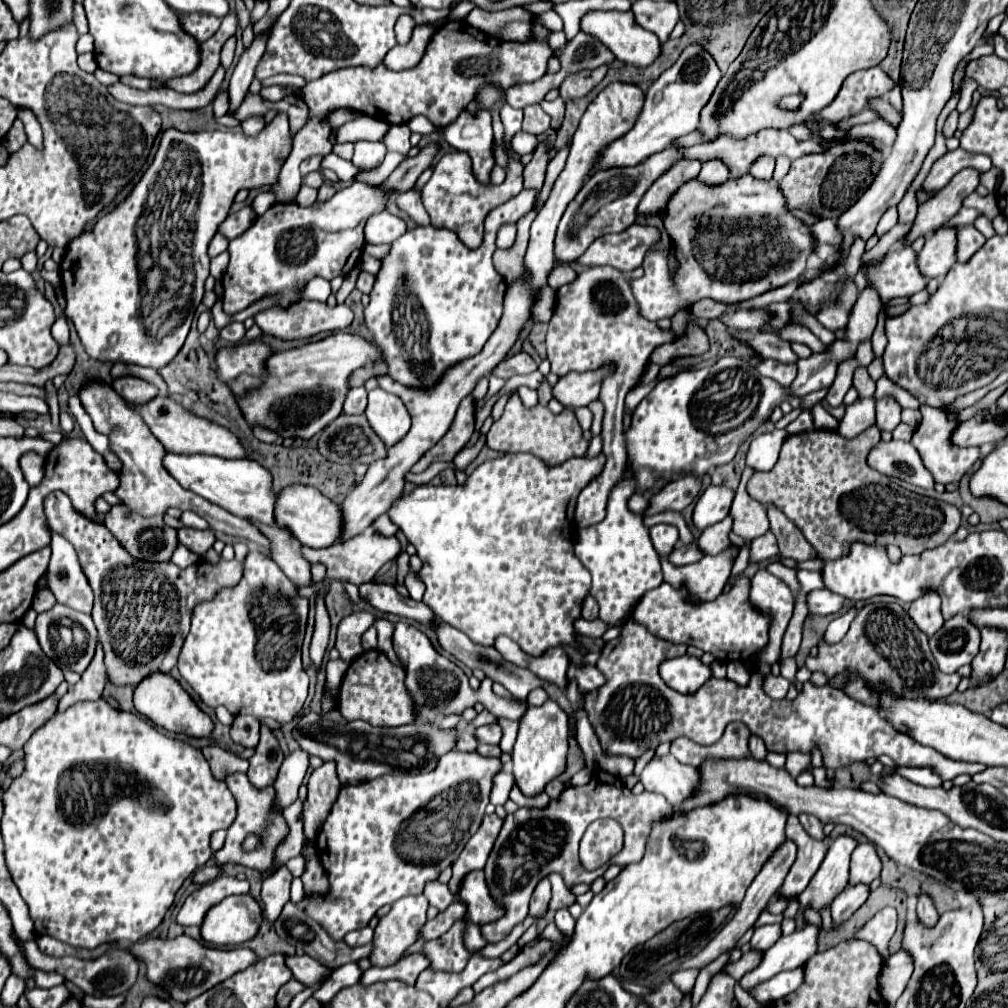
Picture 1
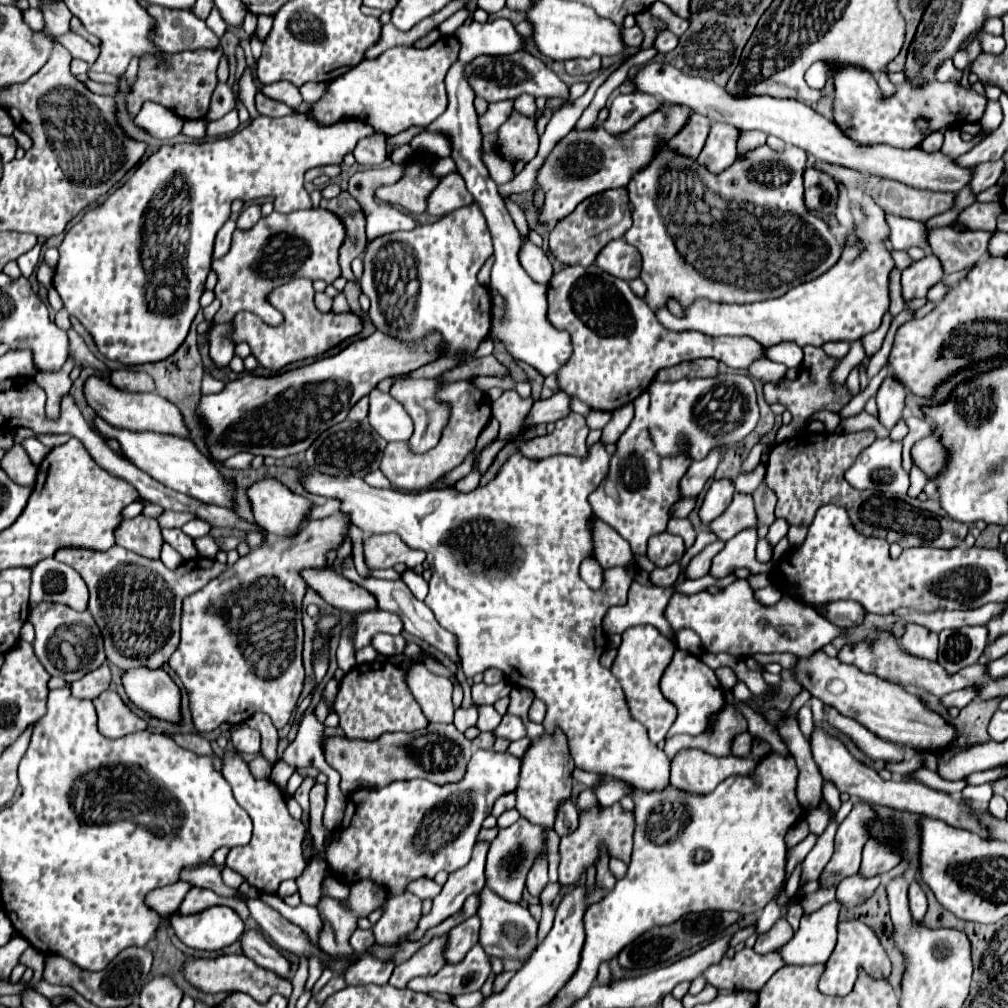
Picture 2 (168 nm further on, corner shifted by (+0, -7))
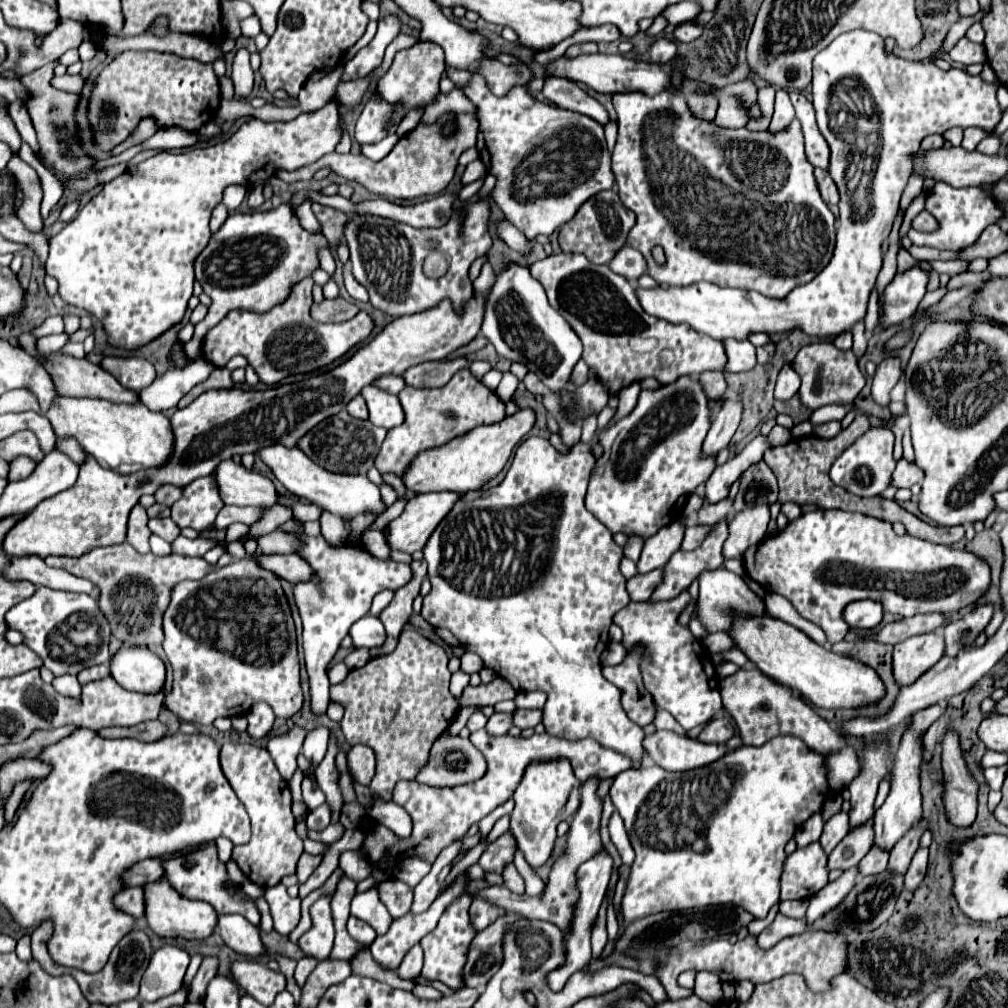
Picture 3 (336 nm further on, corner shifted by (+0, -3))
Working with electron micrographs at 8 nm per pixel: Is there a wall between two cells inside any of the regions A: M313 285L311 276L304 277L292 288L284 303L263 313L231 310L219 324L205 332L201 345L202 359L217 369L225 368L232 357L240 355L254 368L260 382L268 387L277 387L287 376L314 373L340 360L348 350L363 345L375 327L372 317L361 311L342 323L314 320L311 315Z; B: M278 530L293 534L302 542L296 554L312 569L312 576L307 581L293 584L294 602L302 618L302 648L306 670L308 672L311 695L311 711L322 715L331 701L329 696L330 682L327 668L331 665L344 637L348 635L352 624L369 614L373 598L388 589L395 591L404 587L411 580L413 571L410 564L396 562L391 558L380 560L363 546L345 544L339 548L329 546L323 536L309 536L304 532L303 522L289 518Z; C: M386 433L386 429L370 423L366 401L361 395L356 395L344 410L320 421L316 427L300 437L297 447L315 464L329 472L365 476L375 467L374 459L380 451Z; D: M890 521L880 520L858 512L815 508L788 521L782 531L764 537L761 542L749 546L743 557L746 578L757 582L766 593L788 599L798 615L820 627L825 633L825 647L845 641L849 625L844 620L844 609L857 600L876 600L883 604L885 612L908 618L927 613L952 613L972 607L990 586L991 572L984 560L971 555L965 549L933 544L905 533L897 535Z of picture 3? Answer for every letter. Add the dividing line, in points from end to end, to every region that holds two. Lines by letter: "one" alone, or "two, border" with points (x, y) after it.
A: one
B: one
C: two, border (344, 409), (354, 417), (368, 419)
D: one

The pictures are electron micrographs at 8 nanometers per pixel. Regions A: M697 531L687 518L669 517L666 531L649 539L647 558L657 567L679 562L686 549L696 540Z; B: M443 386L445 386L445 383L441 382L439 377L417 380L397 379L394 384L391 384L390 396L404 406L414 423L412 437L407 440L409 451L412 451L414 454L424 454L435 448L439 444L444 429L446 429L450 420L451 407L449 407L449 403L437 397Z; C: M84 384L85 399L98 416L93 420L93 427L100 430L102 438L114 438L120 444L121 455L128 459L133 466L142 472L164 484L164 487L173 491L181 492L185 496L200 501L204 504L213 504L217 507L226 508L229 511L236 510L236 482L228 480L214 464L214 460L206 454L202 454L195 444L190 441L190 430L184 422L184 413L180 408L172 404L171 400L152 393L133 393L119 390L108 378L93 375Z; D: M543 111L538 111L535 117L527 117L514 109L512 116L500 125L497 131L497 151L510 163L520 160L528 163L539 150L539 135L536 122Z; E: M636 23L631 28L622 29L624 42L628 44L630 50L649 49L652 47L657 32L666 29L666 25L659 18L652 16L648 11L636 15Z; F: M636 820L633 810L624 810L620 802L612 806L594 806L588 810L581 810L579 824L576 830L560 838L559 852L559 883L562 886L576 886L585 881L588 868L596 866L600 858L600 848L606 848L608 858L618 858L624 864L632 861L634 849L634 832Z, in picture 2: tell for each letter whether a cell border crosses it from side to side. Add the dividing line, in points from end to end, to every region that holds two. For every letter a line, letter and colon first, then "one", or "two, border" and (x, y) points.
A: two, border (666, 531), (677, 534), (686, 548)
B: one
C: two, border (97, 417), (103, 418), (117, 428), (155, 431), (189, 440)
D: one
E: two, border (637, 22), (643, 31), (641, 48)
F: one

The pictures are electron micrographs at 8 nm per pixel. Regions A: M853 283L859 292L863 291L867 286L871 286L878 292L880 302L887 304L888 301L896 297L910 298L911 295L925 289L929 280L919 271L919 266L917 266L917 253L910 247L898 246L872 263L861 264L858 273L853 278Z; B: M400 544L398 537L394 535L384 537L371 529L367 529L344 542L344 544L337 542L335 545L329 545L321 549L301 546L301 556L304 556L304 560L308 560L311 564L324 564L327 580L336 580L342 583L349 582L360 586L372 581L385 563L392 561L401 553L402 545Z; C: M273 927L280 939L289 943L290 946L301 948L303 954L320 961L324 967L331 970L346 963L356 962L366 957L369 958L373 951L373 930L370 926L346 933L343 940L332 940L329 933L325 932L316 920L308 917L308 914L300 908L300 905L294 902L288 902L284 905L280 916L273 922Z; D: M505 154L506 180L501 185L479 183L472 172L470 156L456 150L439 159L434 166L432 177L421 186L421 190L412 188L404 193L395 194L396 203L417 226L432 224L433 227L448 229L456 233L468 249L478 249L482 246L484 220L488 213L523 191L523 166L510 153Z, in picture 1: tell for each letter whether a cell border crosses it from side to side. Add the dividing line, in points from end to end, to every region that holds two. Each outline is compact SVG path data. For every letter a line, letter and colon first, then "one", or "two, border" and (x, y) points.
A: one
B: one
C: two, border (342, 940), (351, 946), (372, 942)
D: two, border (421, 190), (420, 200), (431, 223)

